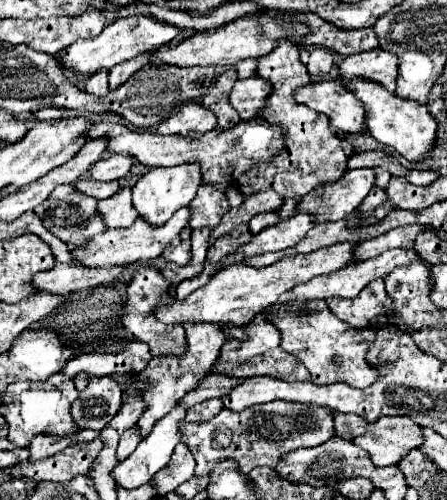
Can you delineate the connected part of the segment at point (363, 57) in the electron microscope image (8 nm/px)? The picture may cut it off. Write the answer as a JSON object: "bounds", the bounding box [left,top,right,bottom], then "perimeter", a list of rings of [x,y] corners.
{"bounds":[339,47,397,93],"perimeter":[[[377,47],[371,51],[361,51],[359,55],[345,57],[339,63],[339,71],[341,71],[343,79],[365,77],[365,79],[381,83],[383,87],[387,87],[393,93],[395,79],[397,79],[397,57],[393,53]]]}

